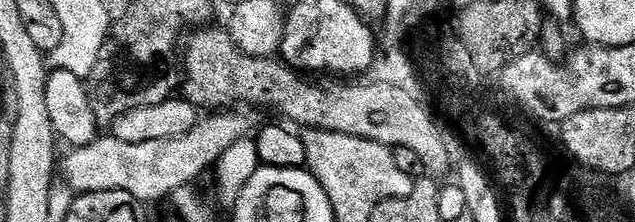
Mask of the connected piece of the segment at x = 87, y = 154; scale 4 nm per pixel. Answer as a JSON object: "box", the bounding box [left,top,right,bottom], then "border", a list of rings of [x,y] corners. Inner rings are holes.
{"box":[62,112,252,204],"border":[[[212,112],[201,117],[190,132],[182,136],[174,136],[168,140],[146,140],[143,144],[126,144],[126,140],[118,140],[111,136],[97,136],[93,142],[85,146],[69,149],[68,155],[62,158],[62,182],[69,191],[76,194],[90,192],[130,192],[141,204],[160,202],[163,198],[171,199],[179,190],[191,187],[192,181],[200,177],[206,170],[211,171],[220,158],[238,140],[249,133],[252,122],[244,112]]]}

